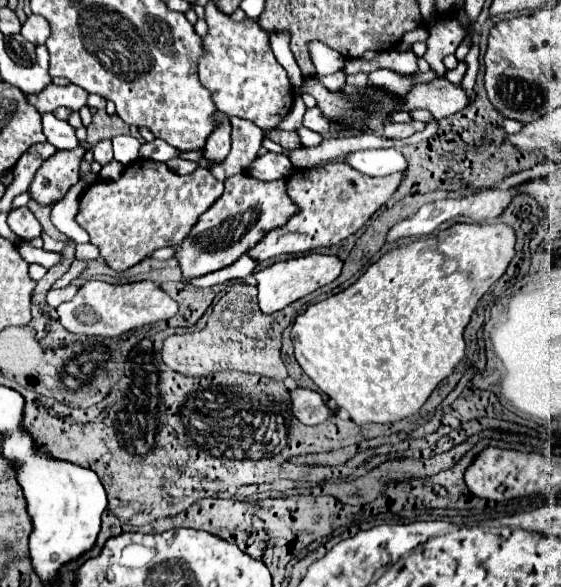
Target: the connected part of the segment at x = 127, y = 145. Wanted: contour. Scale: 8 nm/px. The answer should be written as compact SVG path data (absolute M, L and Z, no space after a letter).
M118 136L112 140L112 144L114 144L114 160L118 160L120 164L128 166L138 158L140 142L134 136Z

